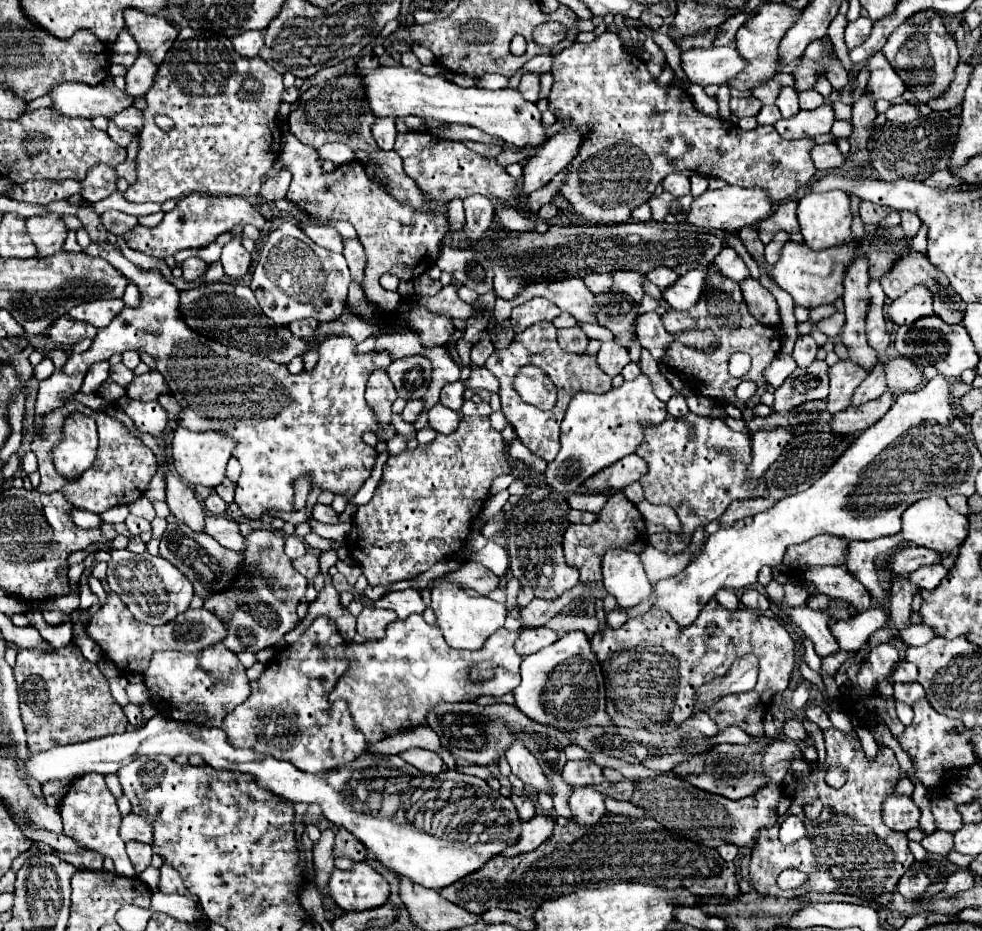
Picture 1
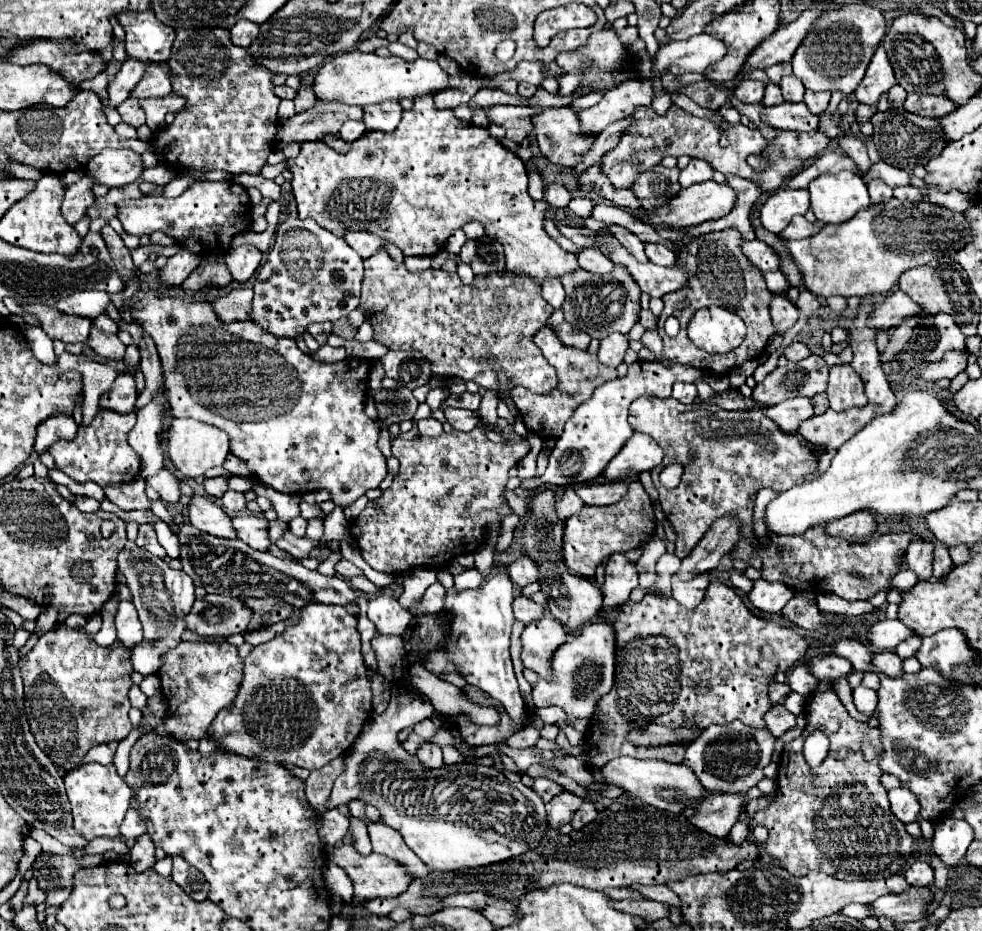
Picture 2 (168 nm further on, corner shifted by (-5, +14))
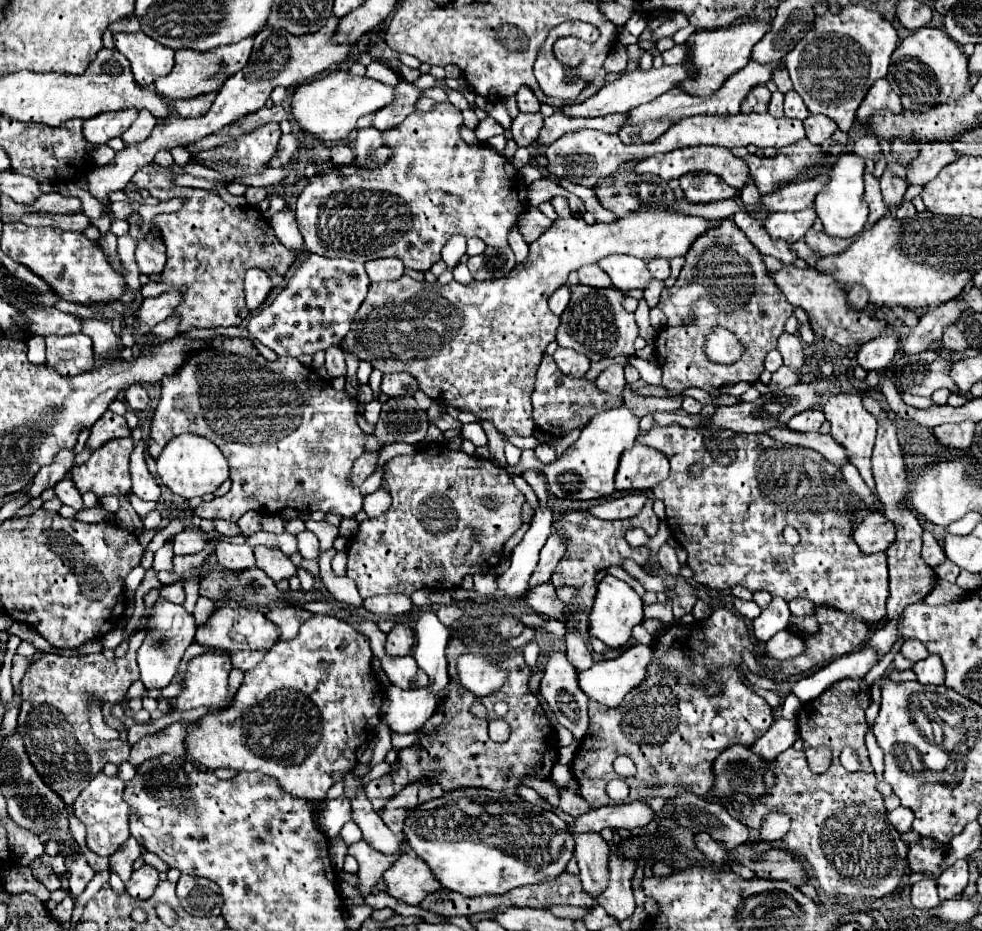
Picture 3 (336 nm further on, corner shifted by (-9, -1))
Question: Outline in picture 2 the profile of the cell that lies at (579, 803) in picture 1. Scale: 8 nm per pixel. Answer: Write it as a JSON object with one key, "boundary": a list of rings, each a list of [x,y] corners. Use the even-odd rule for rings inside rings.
{"boundary":[[[583,800],[581,808],[575,812],[575,816],[573,816],[573,820],[571,820],[573,830],[579,830],[583,824],[589,824],[591,820],[595,820],[595,816],[597,816],[595,804],[593,804],[591,800]]]}

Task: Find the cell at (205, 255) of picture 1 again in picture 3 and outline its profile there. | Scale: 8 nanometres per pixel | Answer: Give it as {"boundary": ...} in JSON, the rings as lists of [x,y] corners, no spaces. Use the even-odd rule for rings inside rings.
{"boundary":[[[171,315],[167,321],[159,323],[153,329],[153,335],[157,335],[159,339],[171,339],[171,337],[177,335],[177,325],[179,325],[179,317],[177,315]]]}

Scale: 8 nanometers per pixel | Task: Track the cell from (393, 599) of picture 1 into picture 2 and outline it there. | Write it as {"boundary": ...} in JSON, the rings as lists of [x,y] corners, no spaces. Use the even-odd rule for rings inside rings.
{"boundary":[[[439,582],[431,584],[431,586],[425,590],[423,598],[411,608],[411,612],[413,612],[415,616],[421,616],[421,614],[437,614],[437,612],[441,610],[441,606],[443,606],[443,590],[445,590],[445,588],[443,588]]]}

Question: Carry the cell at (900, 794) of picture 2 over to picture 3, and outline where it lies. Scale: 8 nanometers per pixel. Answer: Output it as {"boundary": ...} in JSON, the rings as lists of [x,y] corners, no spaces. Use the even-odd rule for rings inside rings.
{"boundary":[[[899,805],[897,809],[889,811],[889,823],[899,831],[899,833],[905,833],[911,829],[911,823],[913,823],[913,811]]]}

